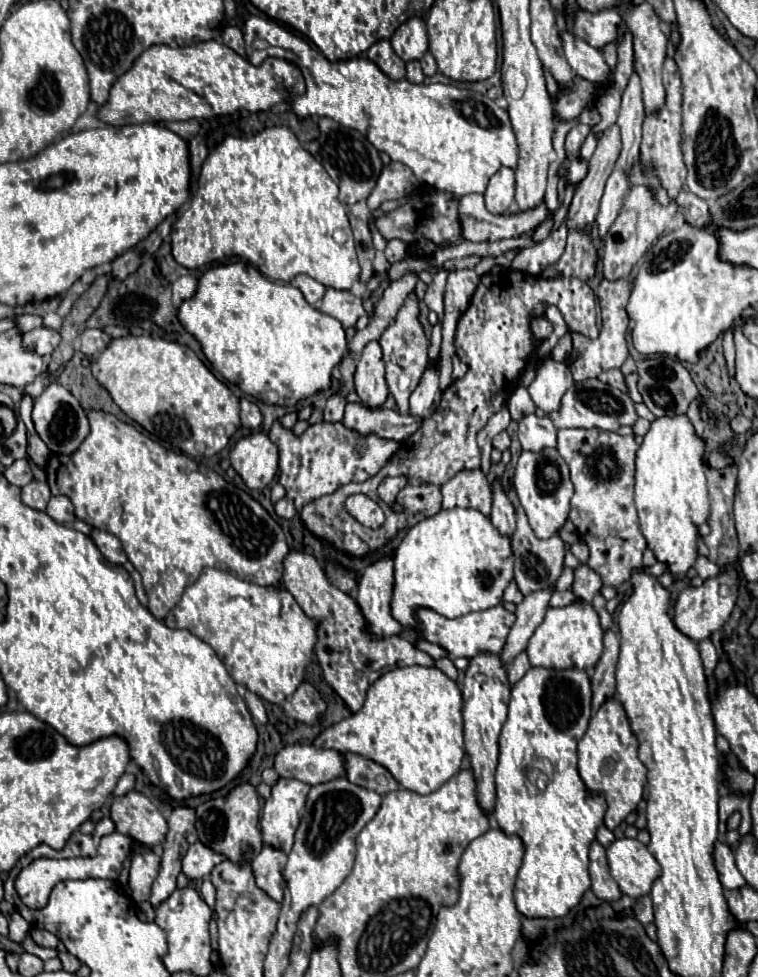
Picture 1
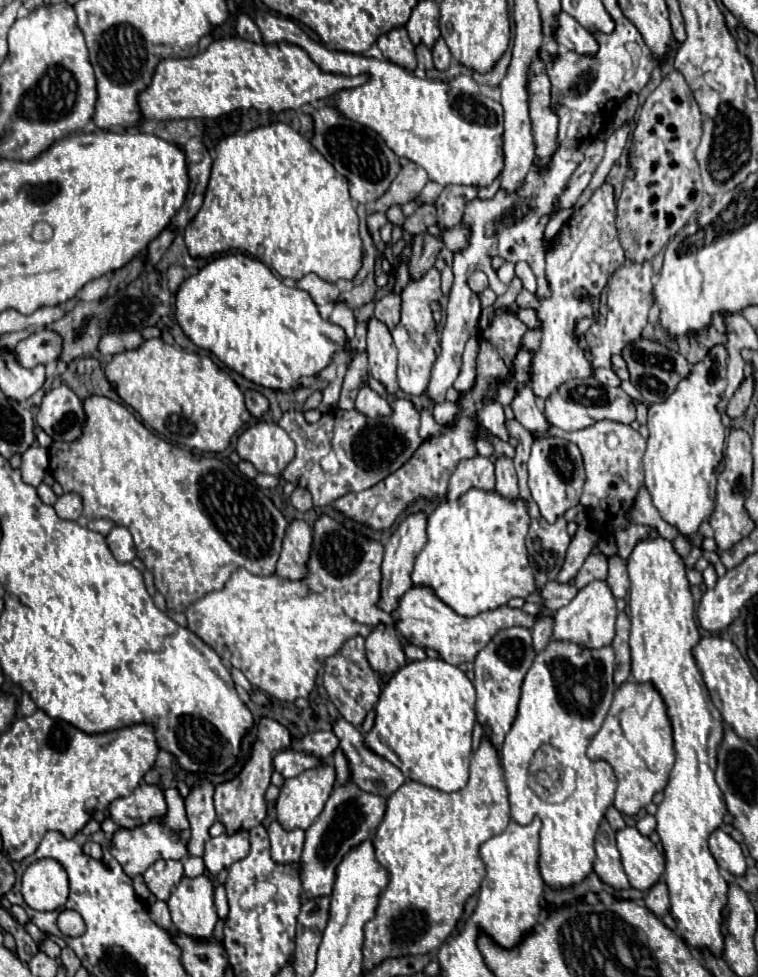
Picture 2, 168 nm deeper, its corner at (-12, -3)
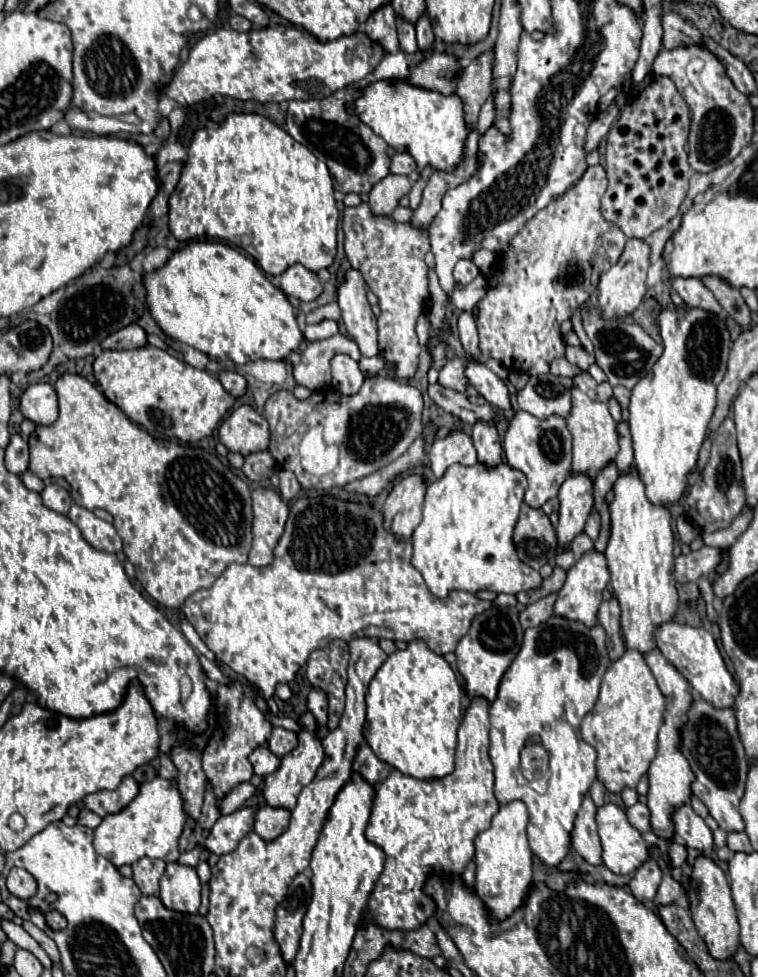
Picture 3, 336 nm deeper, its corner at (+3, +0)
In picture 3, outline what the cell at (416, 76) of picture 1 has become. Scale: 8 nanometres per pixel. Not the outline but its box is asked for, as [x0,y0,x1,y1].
[397,16,417,52]

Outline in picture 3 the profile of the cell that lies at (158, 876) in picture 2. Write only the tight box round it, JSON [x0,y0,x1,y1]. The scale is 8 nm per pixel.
[133,858,165,896]

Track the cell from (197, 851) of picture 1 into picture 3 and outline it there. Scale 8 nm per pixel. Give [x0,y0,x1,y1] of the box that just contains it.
[203,806,255,854]

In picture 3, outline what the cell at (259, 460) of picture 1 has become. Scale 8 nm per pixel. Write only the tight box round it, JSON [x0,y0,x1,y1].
[219,404,269,456]

